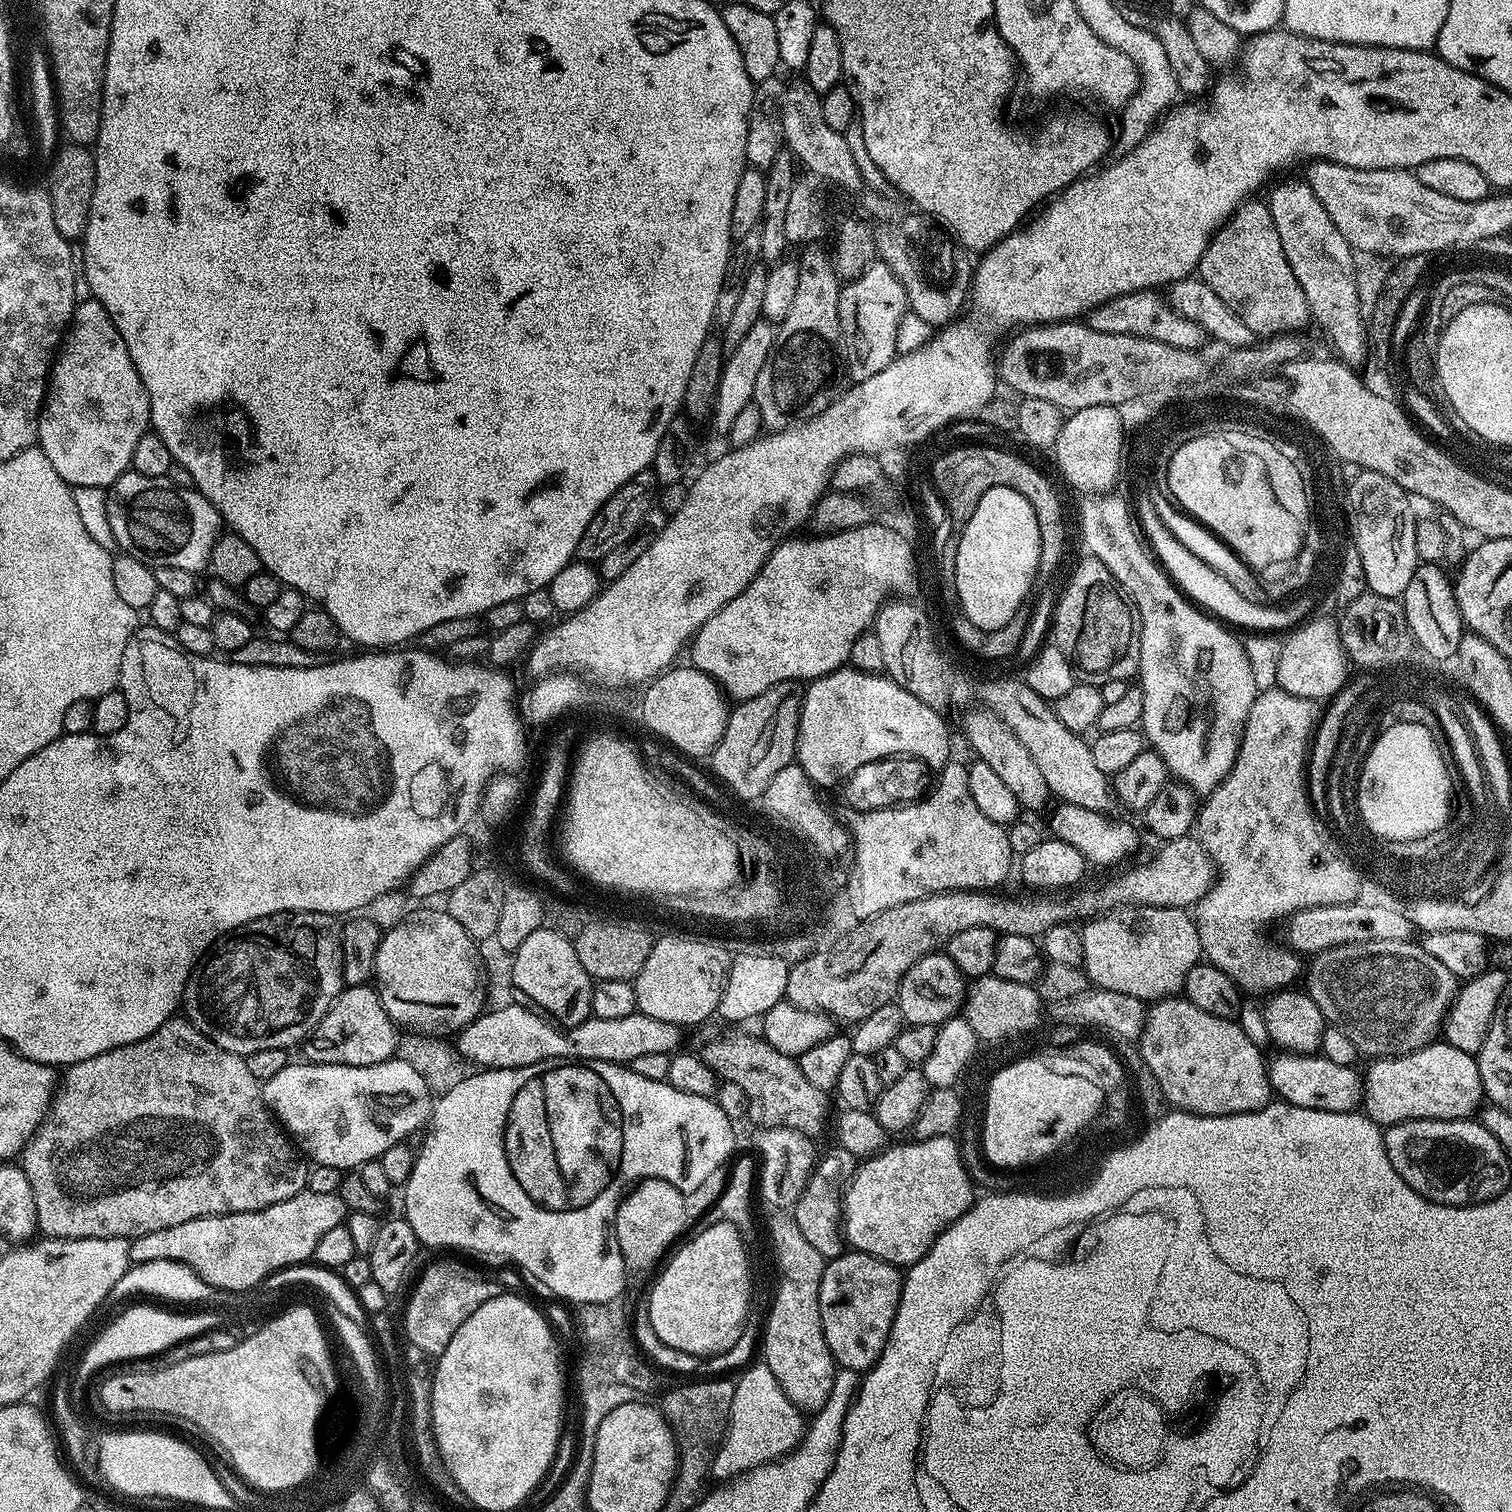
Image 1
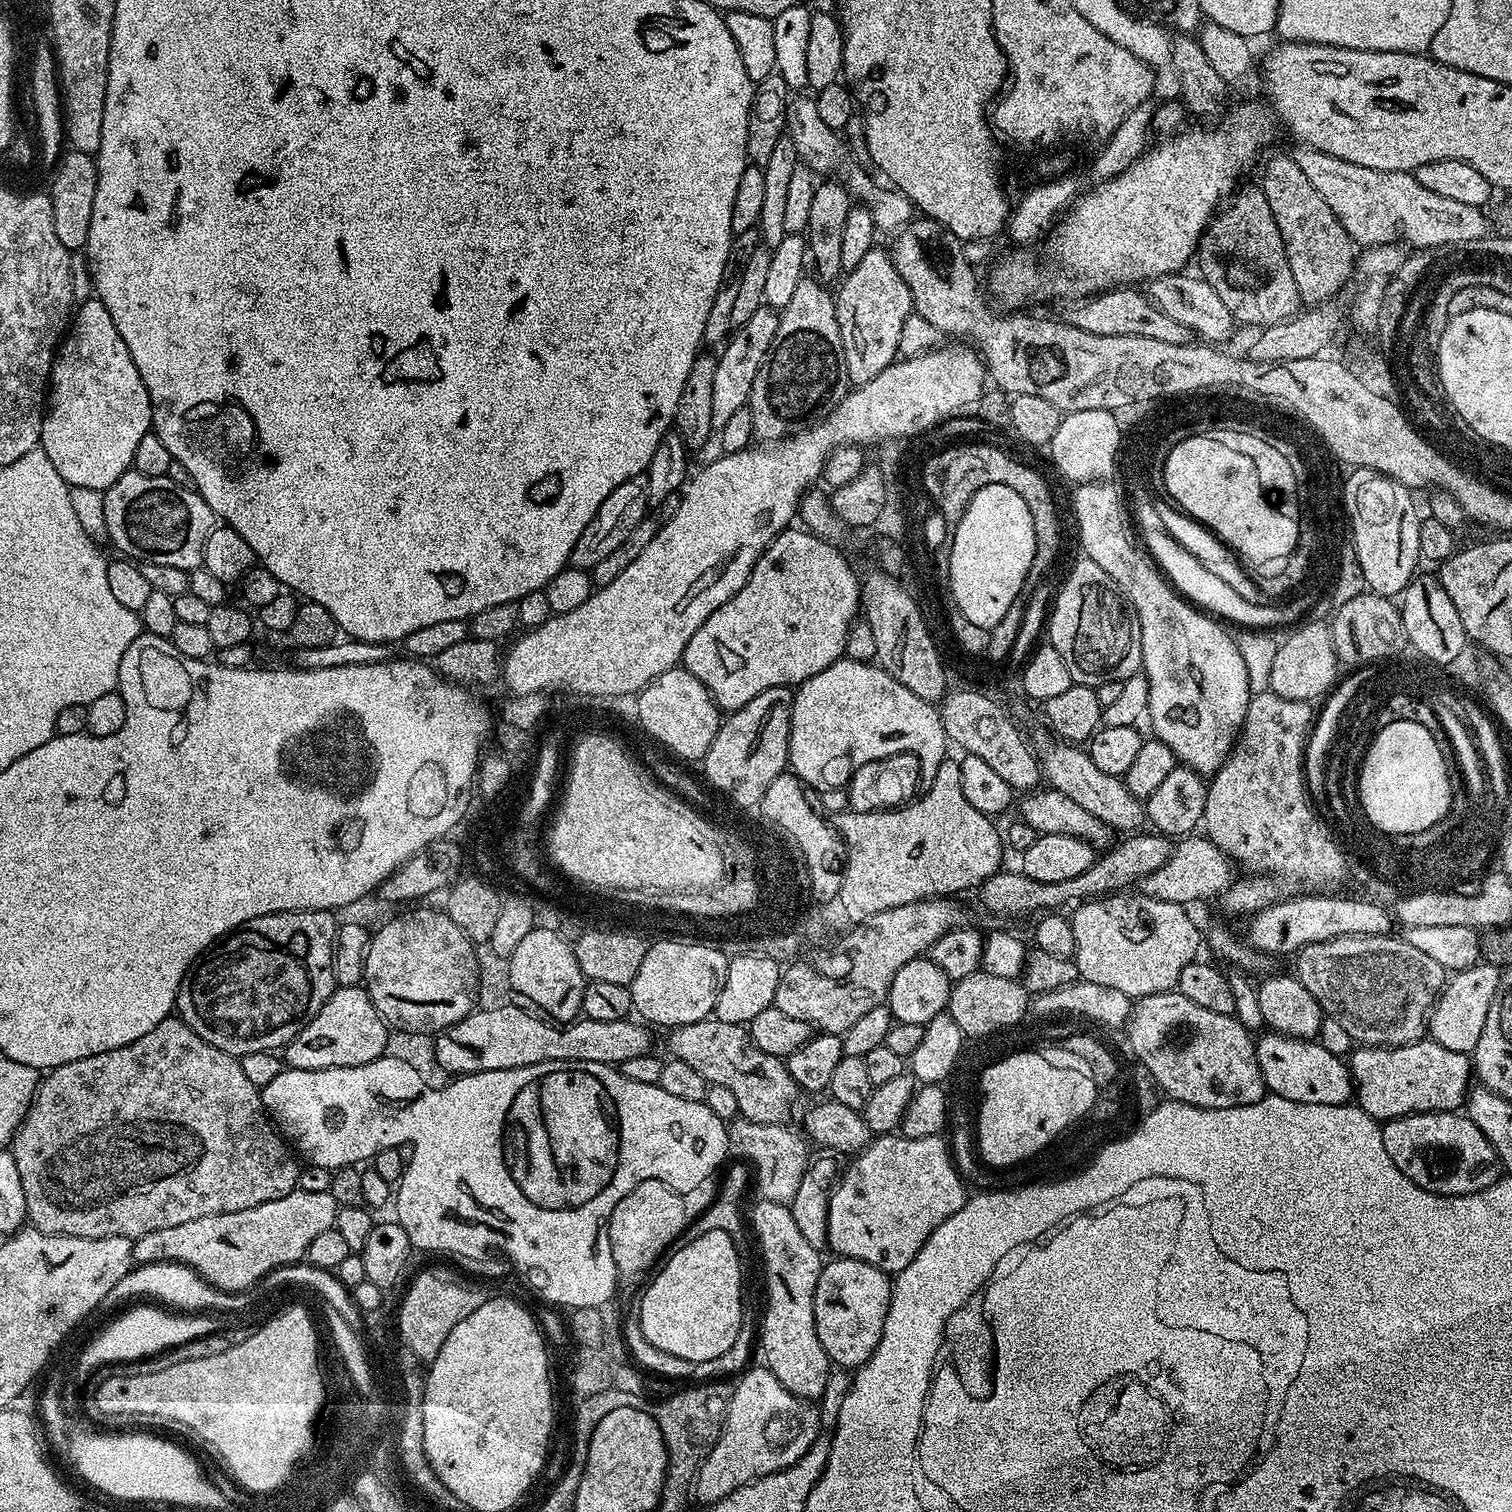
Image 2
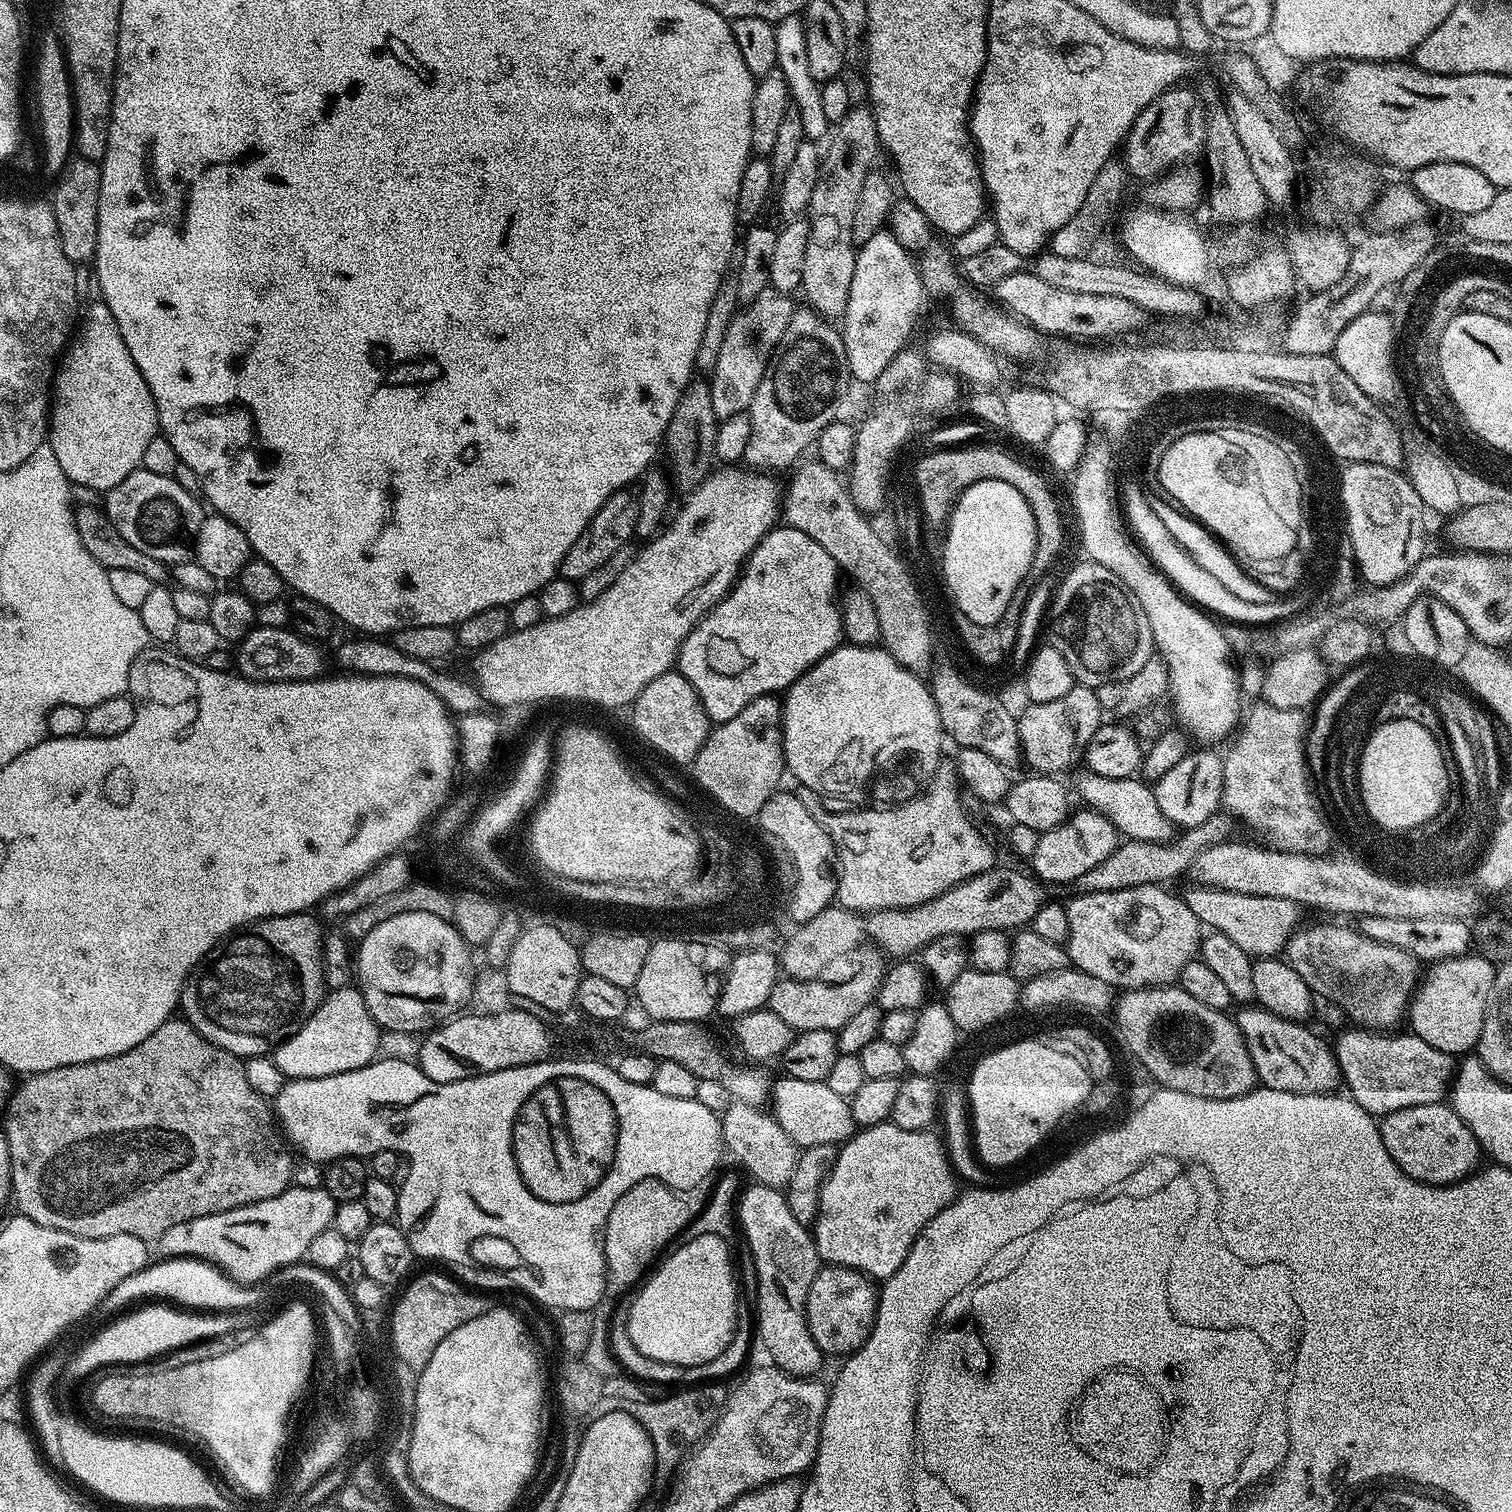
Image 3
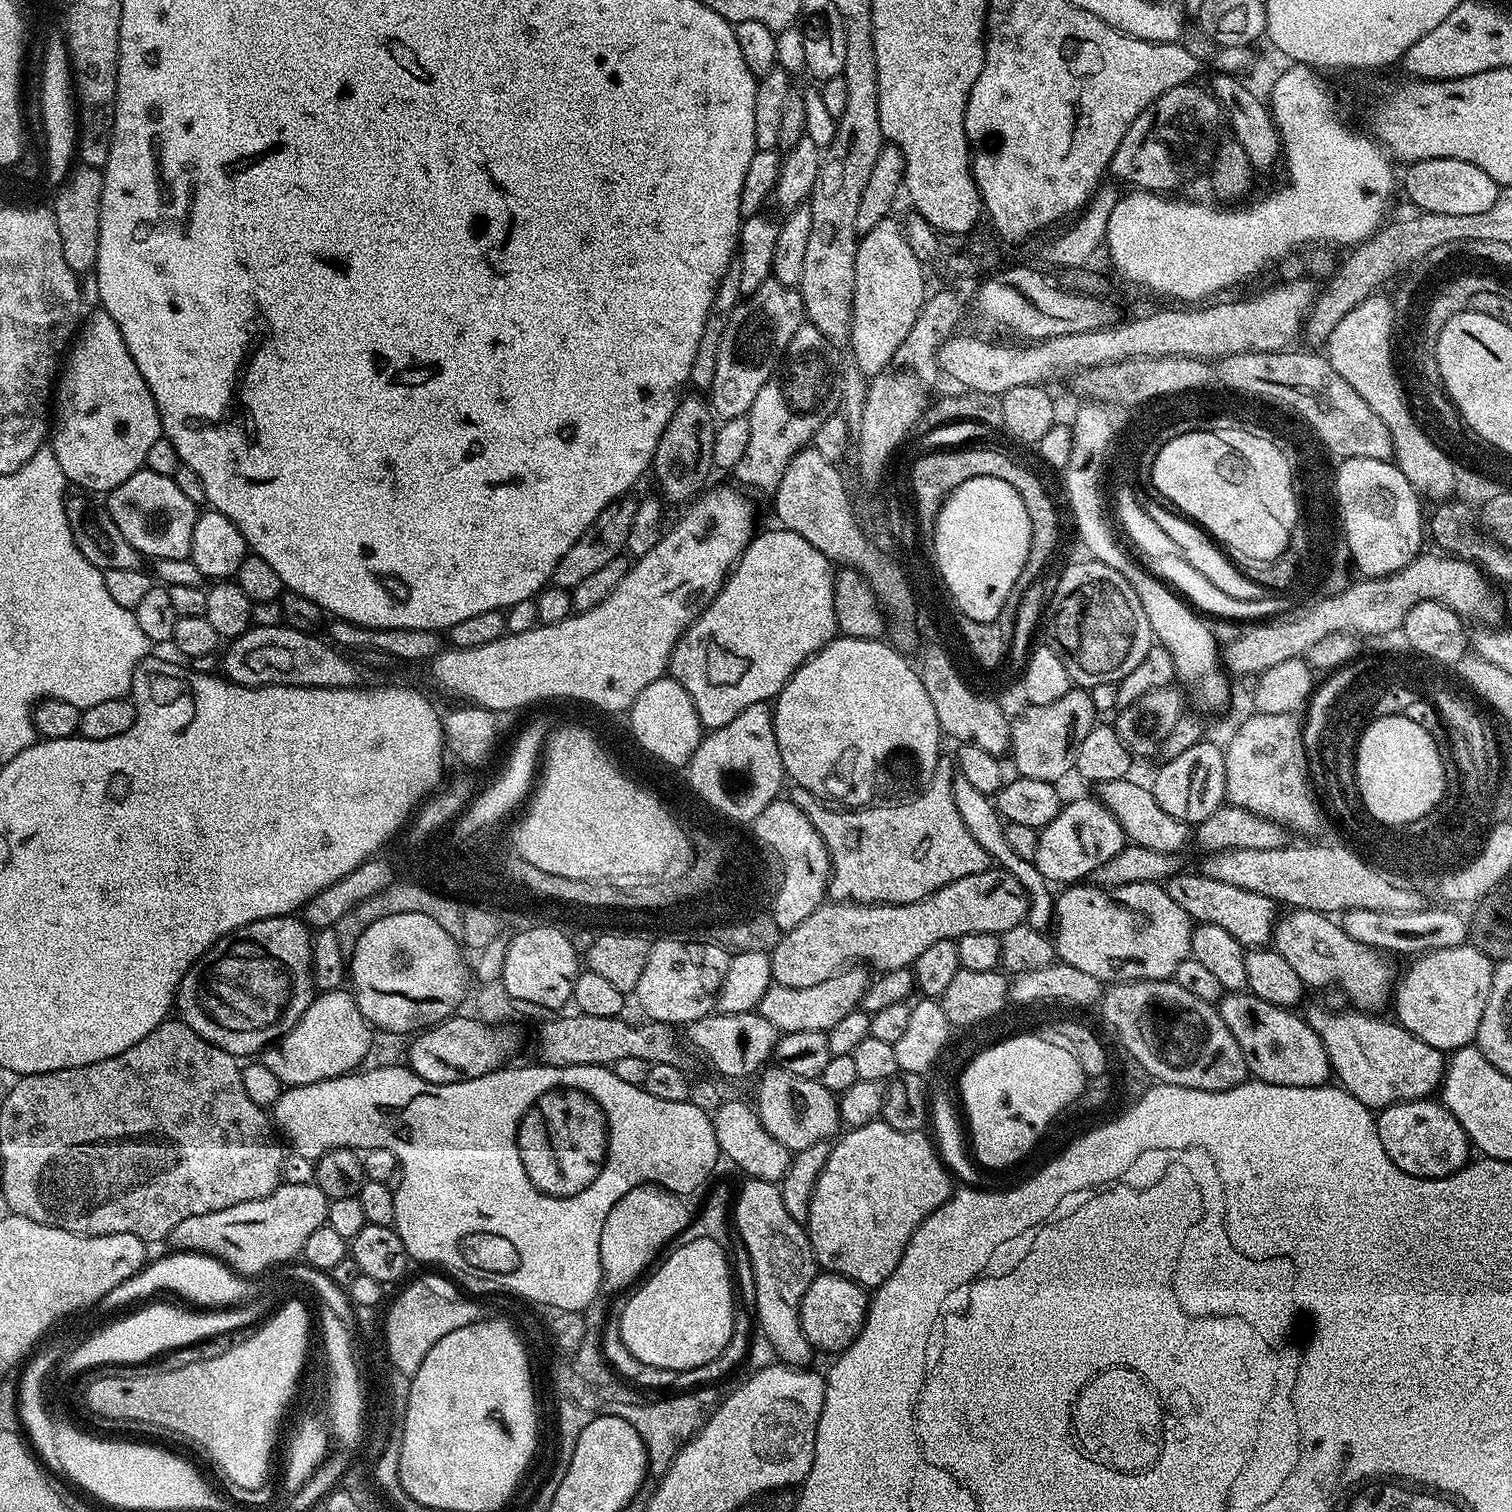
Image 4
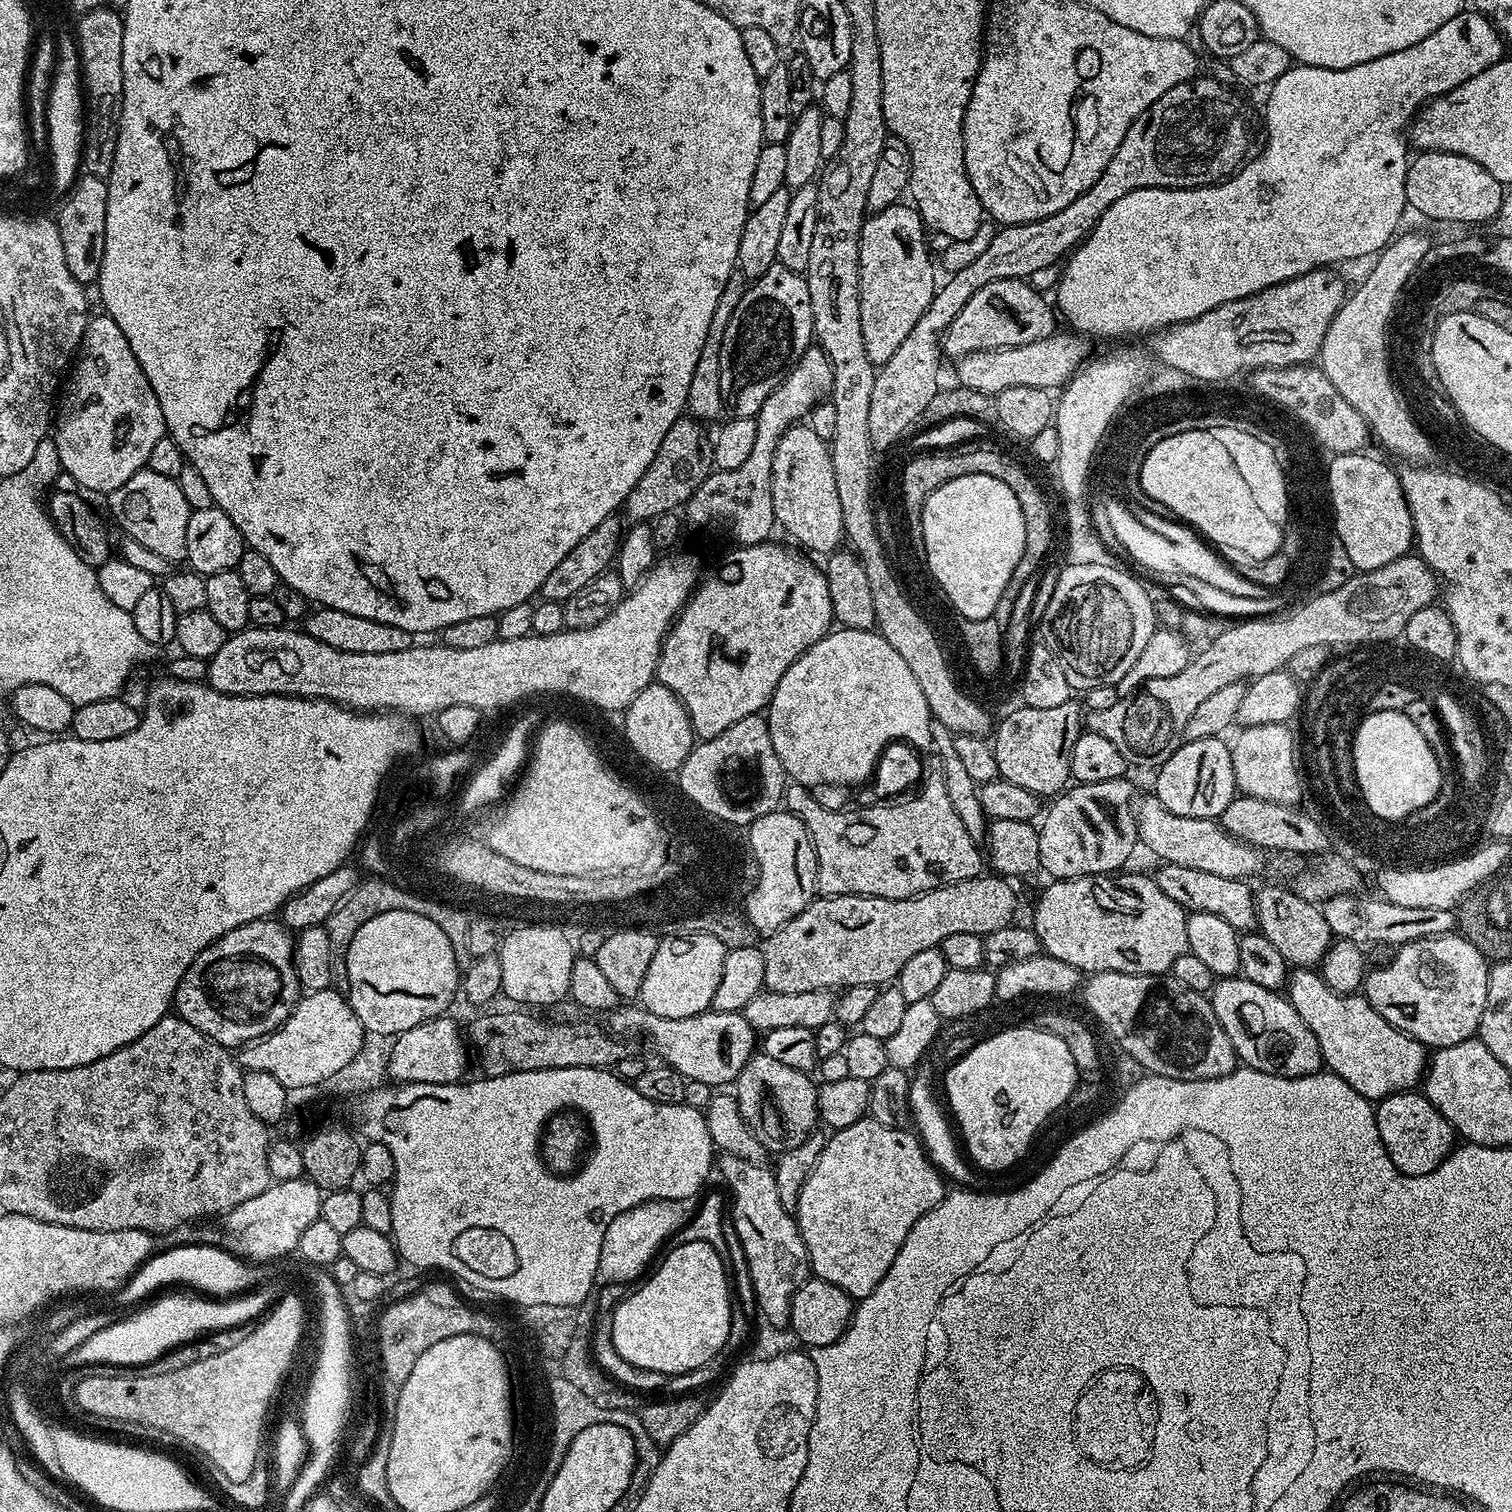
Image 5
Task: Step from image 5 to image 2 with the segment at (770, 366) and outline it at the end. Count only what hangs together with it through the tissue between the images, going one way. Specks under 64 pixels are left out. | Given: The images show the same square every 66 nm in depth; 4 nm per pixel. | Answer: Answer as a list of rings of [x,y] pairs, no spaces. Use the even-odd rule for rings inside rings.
[[[767,306],[760,307],[745,325],[737,327],[731,333],[730,339],[723,345],[724,353],[719,353],[714,372],[713,429],[719,430],[726,426],[731,416],[747,405],[754,386],[754,378],[758,378],[758,370],[767,360],[768,353],[772,351],[772,343],[779,325],[779,315],[773,309]]]

